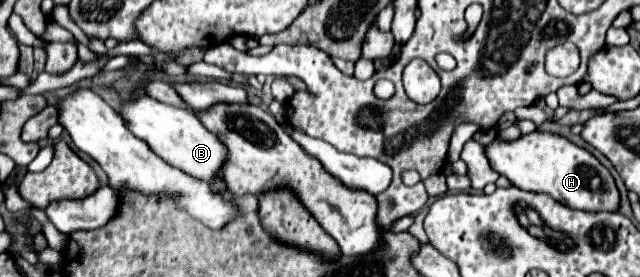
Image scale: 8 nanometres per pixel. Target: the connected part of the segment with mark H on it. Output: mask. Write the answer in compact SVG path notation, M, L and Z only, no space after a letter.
M534 131L522 135L520 141L492 141L486 147L486 153L490 165L522 191L546 193L562 205L578 211L616 213L620 209L620 191L610 171L592 153L560 135Z

